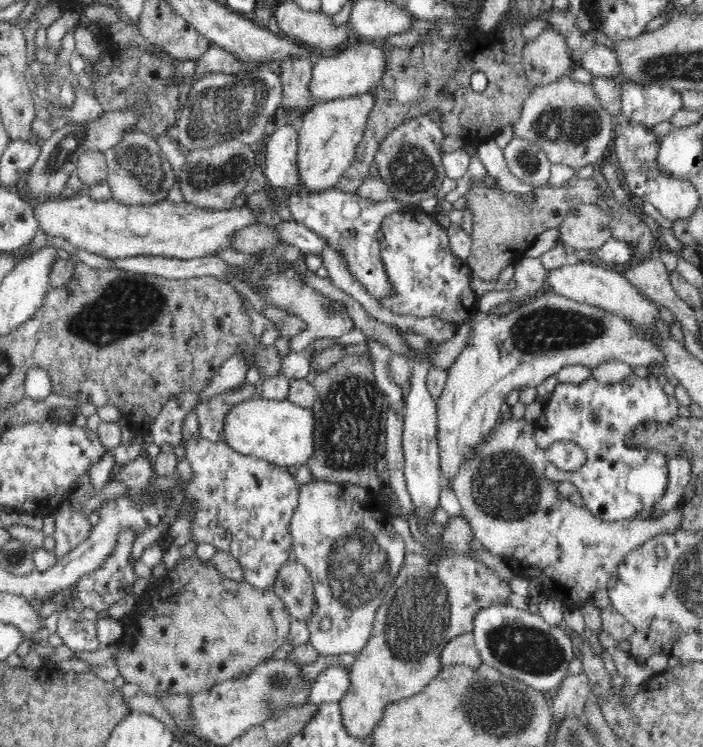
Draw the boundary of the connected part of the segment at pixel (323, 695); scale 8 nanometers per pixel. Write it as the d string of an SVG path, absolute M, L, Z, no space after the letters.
M339 664L322 670L313 682L309 704L338 703L350 686L349 671Z

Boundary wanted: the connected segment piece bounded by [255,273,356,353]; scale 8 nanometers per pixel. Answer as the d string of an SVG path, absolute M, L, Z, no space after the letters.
M280 273L278 276L255 278L255 283L263 284L263 292L267 292L265 300L270 305L286 310L286 313L300 317L306 323L305 332L292 337L290 340L290 350L292 352L302 353L315 339L325 337L339 338L356 328L354 321L352 321L347 312L336 313L336 310L332 309L332 300L330 298L324 296L316 289L310 288L308 285L288 278L284 273Z

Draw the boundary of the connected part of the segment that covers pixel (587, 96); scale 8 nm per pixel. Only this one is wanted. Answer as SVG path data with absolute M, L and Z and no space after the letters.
M567 75L550 84L535 86L524 101L524 110L513 130L514 137L520 137L536 143L550 159L551 164L565 164L575 169L596 164L604 156L613 140L613 118L604 109L595 89L590 84L570 79Z

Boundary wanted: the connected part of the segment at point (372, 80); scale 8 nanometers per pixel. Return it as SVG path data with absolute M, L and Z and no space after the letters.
M353 41L341 48L337 55L328 54L327 57L320 56L315 60L308 89L314 97L314 102L326 102L368 93L371 88L377 88L384 74L384 64L384 49L379 44Z

